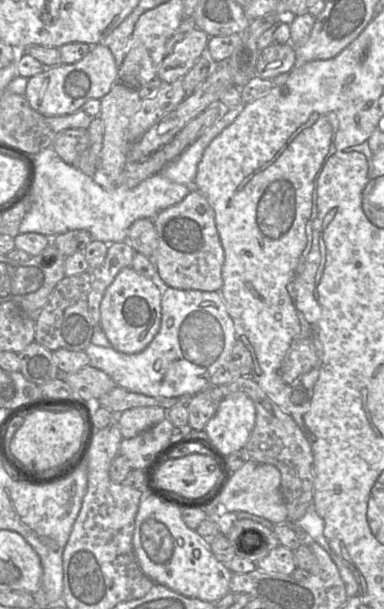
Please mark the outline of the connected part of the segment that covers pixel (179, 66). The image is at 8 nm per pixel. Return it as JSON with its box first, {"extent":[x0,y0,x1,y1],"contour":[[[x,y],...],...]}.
{"extent":[157,28,209,83],"contour":[[[194,28],[174,46],[173,52],[166,55],[157,73],[163,82],[173,83],[182,79],[196,61],[206,54],[209,36],[199,28]]]}

